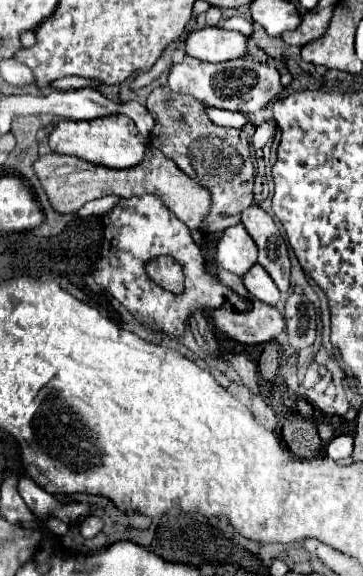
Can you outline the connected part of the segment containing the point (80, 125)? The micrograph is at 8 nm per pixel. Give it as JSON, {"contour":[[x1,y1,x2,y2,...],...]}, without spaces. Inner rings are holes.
{"contour":[[105,116,97,120,61,120,55,130,49,136,49,146,55,154,67,154,77,156,81,160,87,160,91,164,101,164,107,168,133,168,141,164,141,158,145,156,147,140,137,132,137,126,127,116]]}

